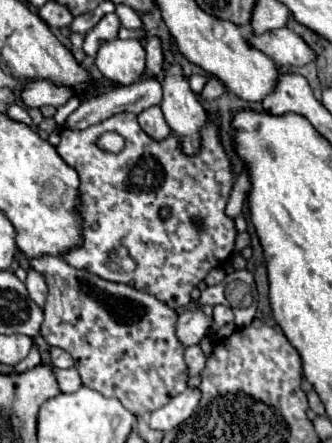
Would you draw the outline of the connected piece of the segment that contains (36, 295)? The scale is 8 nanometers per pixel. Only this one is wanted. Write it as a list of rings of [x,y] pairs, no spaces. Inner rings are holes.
[[[28,270],[28,278],[26,278],[26,288],[28,288],[28,294],[30,298],[42,308],[44,306],[44,300],[46,300],[46,282],[42,278],[42,274],[38,274],[36,270]]]

